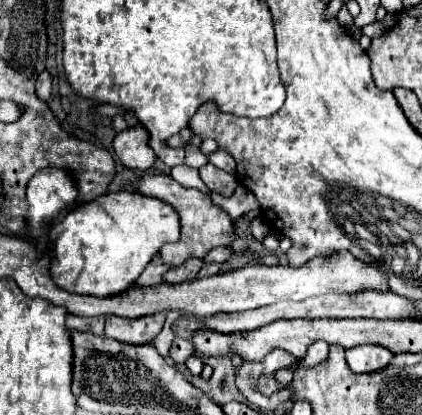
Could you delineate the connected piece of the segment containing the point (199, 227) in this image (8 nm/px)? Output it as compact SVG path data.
M144 173L140 179L132 181L134 191L142 193L142 195L150 195L156 197L168 205L172 205L180 217L180 241L176 243L166 243L162 245L162 249L158 251L160 259L168 265L178 265L184 263L186 257L204 257L210 249L220 247L220 245L230 245L234 239L234 227L232 227L232 219L228 217L228 213L220 207L216 207L210 197L198 189L188 189L182 187L178 181L174 181L172 177L166 175L148 175Z

